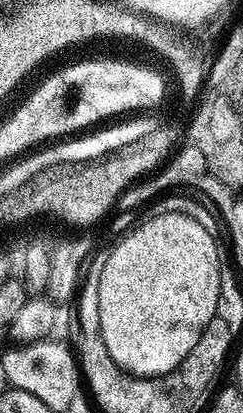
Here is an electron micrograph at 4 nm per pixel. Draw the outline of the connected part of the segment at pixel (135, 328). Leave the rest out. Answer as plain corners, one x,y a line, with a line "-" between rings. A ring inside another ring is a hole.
155,213
151,219
146,219
135,231
130,231
114,248
110,251
110,256
106,259
106,264
102,267
102,272
96,275
100,297
100,333
103,334
104,345
108,345
108,353
116,365
120,365
125,371
130,372
135,377
149,377
151,375
167,375
170,371
175,371
192,353
196,341
204,333
207,325
216,319
218,313
218,298
220,297
220,273
224,269
224,263
218,256
218,243
210,236
210,227
200,225
200,221
192,221
192,217
181,215
180,213

